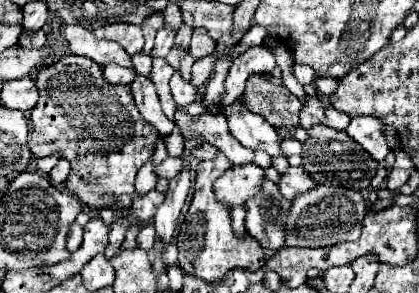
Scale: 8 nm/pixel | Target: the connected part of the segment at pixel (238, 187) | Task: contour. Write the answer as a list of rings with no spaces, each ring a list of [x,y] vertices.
[[[255,163],[233,165],[231,171],[227,171],[215,181],[213,189],[219,201],[235,207],[247,201],[247,197],[253,197],[255,193],[259,193],[259,185],[263,185],[263,181],[265,181],[263,167]]]

